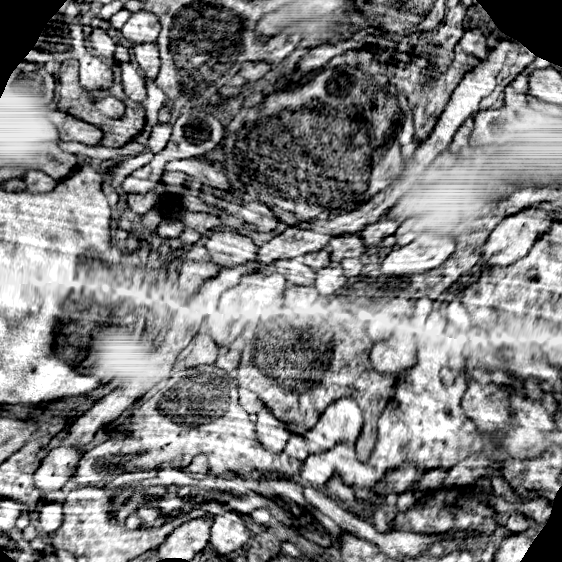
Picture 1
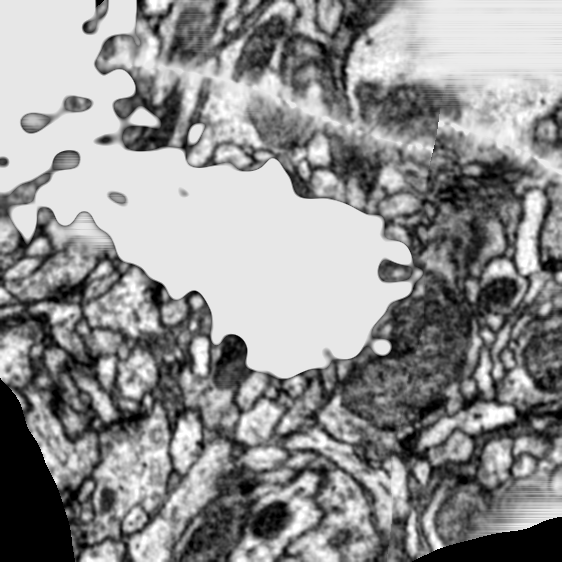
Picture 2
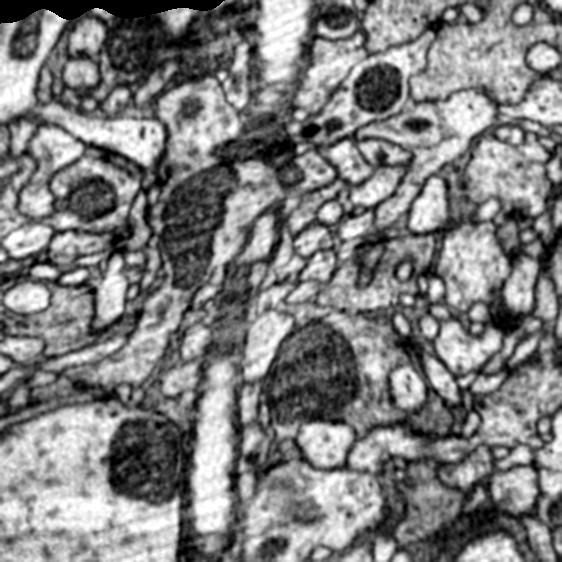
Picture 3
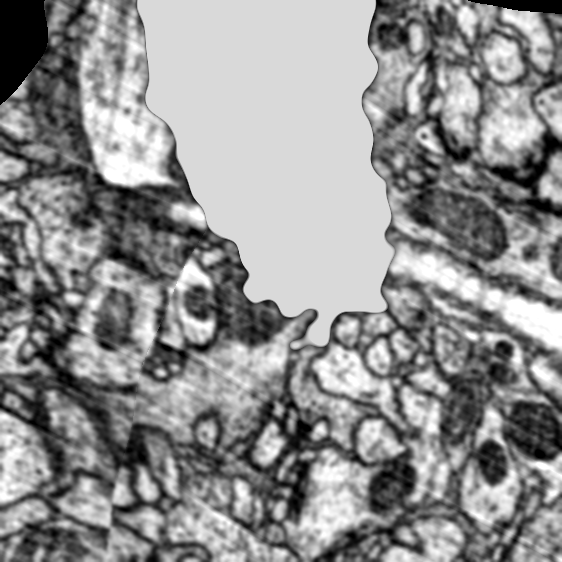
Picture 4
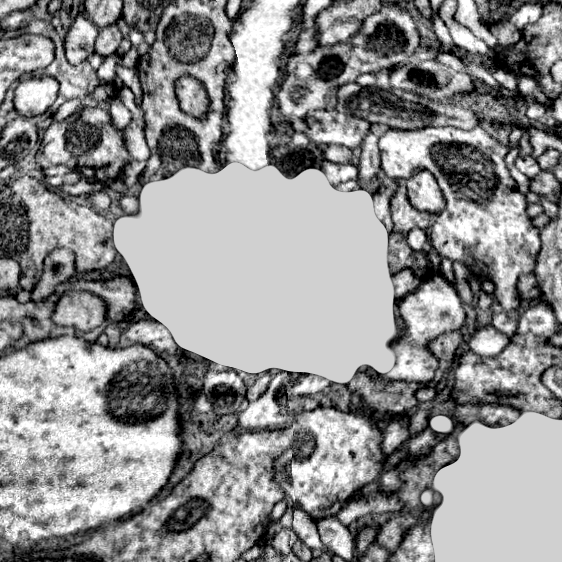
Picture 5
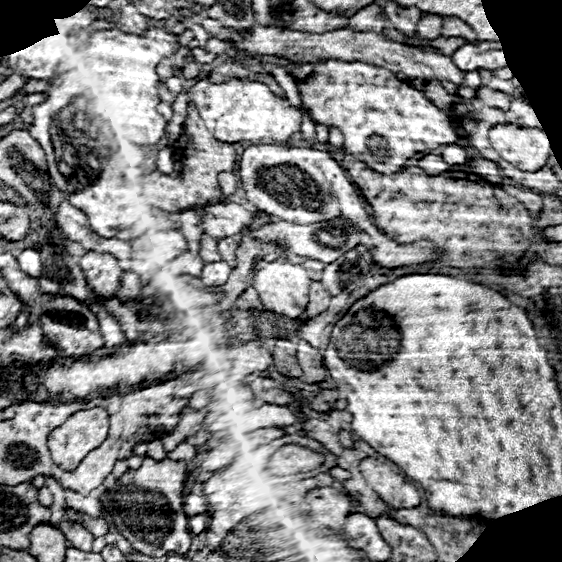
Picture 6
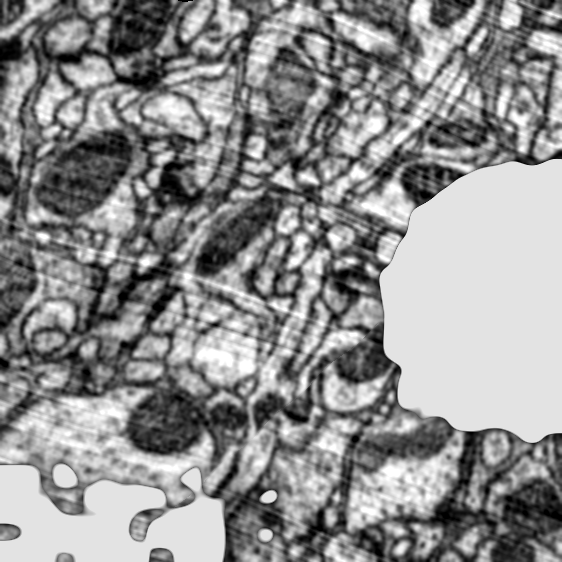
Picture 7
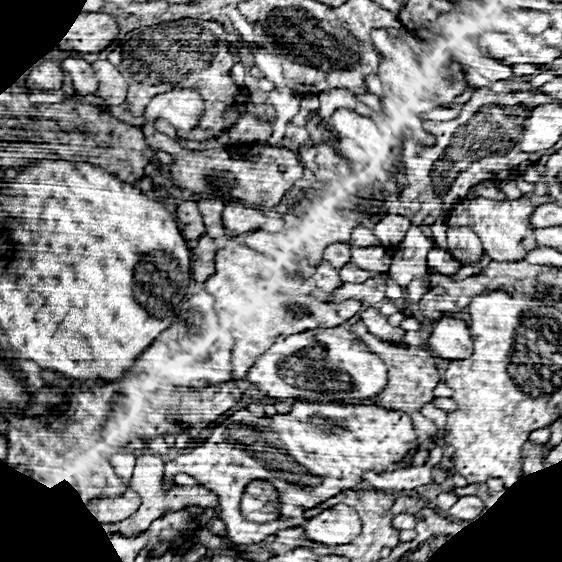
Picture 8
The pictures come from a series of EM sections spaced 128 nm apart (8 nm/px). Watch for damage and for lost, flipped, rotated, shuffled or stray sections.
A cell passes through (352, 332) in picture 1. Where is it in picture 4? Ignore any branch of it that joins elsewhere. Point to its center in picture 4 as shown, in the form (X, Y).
(262, 315)

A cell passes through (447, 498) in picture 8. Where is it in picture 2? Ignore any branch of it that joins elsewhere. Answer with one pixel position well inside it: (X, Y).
(37, 246)

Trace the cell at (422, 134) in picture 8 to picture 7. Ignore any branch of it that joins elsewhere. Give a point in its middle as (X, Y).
(255, 146)

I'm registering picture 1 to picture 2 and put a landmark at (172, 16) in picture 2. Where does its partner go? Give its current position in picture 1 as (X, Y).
(187, 523)

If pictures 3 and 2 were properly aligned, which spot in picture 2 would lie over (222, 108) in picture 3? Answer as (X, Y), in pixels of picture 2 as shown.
(423, 460)

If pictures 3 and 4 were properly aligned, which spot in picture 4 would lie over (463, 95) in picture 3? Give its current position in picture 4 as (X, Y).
(515, 522)

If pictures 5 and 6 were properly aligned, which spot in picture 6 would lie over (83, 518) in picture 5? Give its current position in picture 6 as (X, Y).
(515, 322)

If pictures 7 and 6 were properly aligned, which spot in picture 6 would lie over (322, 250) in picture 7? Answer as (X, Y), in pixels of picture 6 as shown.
(168, 226)

